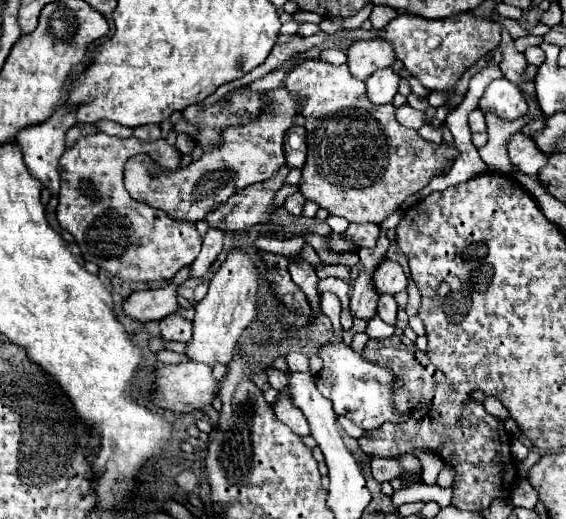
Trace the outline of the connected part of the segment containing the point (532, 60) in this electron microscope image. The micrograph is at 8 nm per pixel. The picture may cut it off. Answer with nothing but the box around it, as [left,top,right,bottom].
[523,46,545,66]

